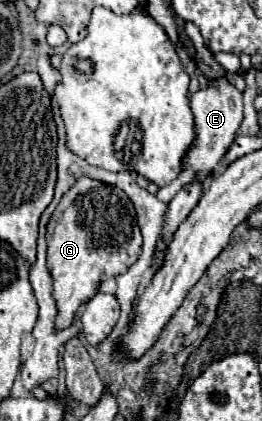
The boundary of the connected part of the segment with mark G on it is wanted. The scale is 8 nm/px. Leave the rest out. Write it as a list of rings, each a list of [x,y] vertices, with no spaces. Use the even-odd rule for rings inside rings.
[[[75,180],[57,204],[47,224],[47,268],[53,278],[53,300],[57,304],[55,330],[69,328],[81,304],[97,294],[103,280],[125,274],[141,254],[141,232],[131,200],[117,186],[91,180]]]

